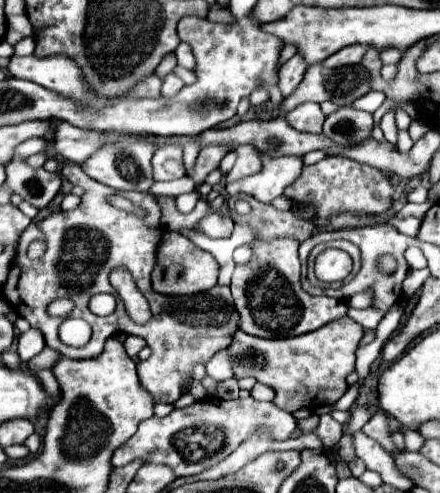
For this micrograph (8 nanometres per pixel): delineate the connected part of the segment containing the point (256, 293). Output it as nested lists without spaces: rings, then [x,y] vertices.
[[[275,238],[271,242],[255,240],[251,242],[253,256],[247,264],[237,264],[233,270],[231,278],[231,292],[235,300],[235,310],[239,312],[239,328],[245,334],[257,336],[257,338],[293,338],[301,336],[307,332],[313,332],[321,326],[325,326],[331,320],[337,320],[347,314],[347,304],[337,298],[329,296],[311,296],[301,288],[299,280],[299,258],[297,258],[297,248],[299,242],[293,238]]]

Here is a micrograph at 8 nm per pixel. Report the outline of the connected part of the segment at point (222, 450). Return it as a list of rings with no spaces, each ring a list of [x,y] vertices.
[[[253,396],[221,400],[221,398],[205,398],[201,402],[193,402],[183,410],[173,410],[165,418],[151,416],[139,424],[139,430],[129,438],[123,446],[119,446],[111,456],[111,466],[121,468],[129,464],[133,458],[143,458],[145,462],[167,464],[175,470],[175,476],[193,476],[199,474],[223,458],[227,458],[235,448],[257,428],[265,426],[271,436],[277,440],[291,438],[297,428],[293,414],[281,410],[273,402],[261,402]]]

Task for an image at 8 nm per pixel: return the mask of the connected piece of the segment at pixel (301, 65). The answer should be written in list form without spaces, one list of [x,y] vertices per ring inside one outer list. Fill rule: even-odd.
[[[293,56],[289,62],[285,62],[281,66],[281,70],[279,70],[279,90],[281,90],[283,96],[291,94],[297,88],[305,70],[307,70],[307,64],[299,56]]]

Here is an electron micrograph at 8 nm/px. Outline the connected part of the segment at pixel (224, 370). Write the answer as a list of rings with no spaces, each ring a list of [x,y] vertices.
[[[223,350],[217,356],[213,356],[207,362],[207,376],[211,376],[213,380],[227,380],[227,378],[233,376],[231,362],[229,362],[229,352],[227,350]]]

